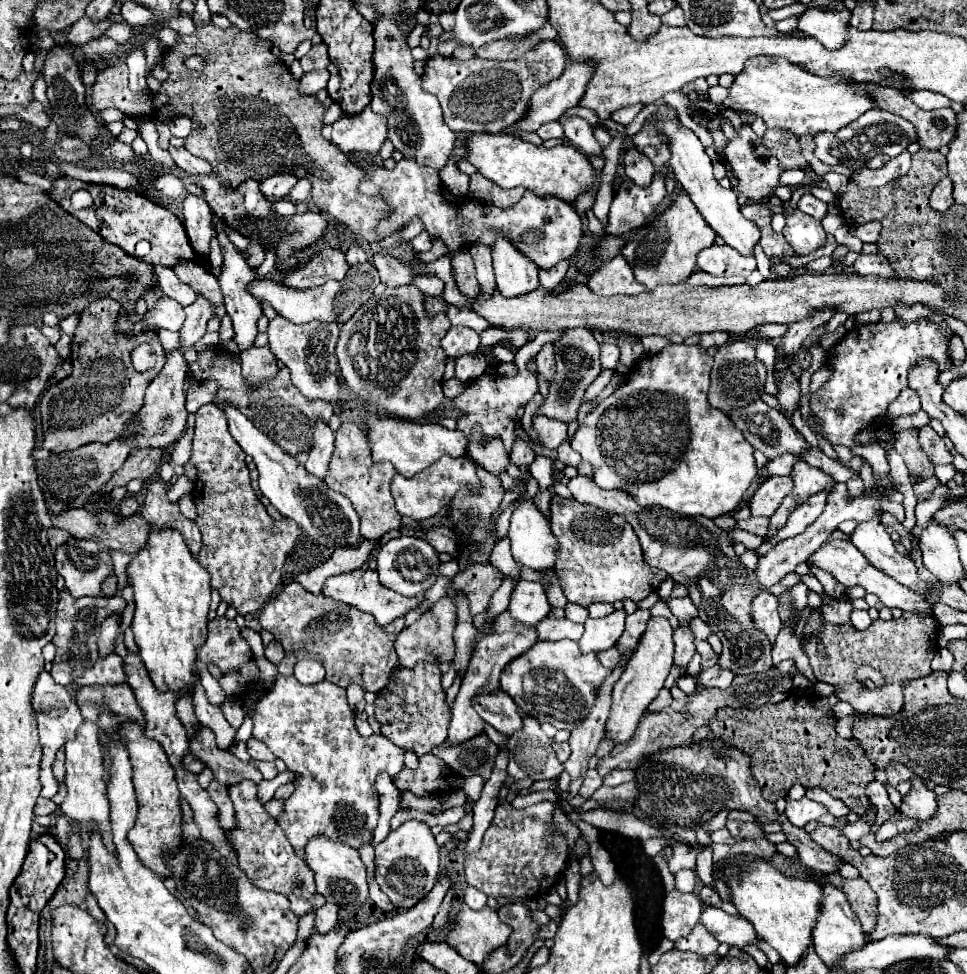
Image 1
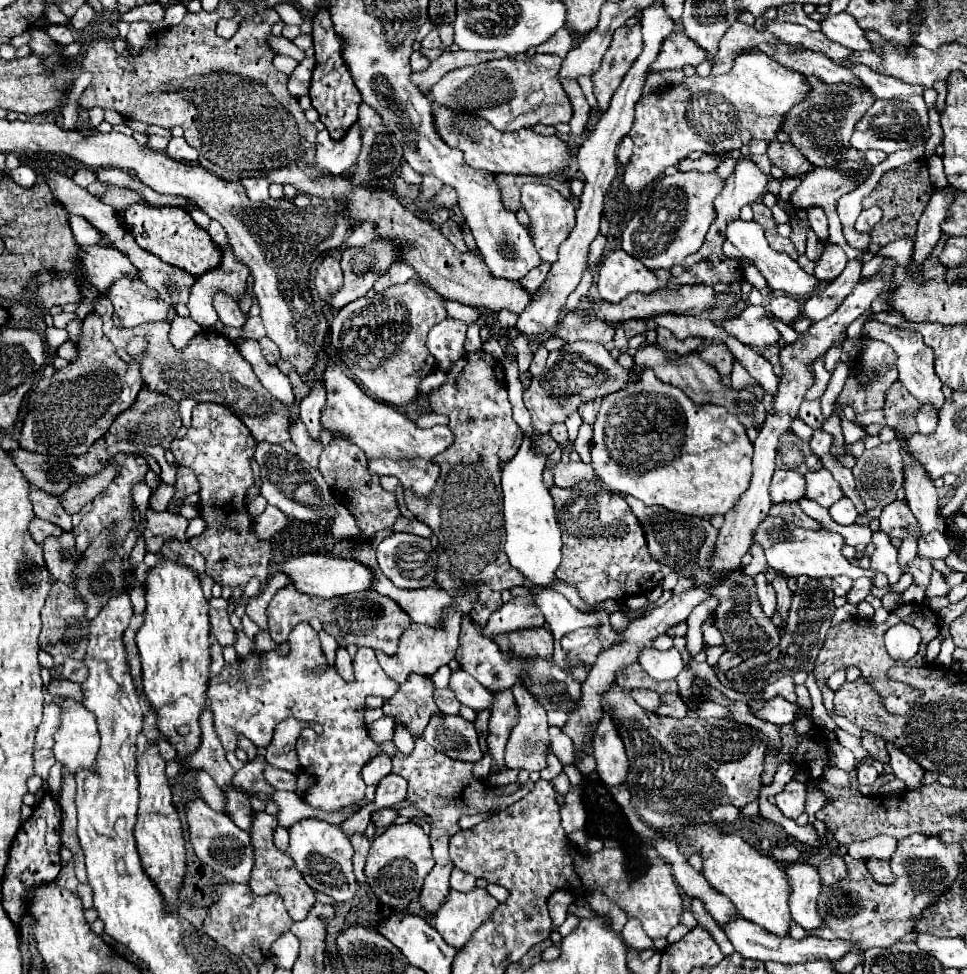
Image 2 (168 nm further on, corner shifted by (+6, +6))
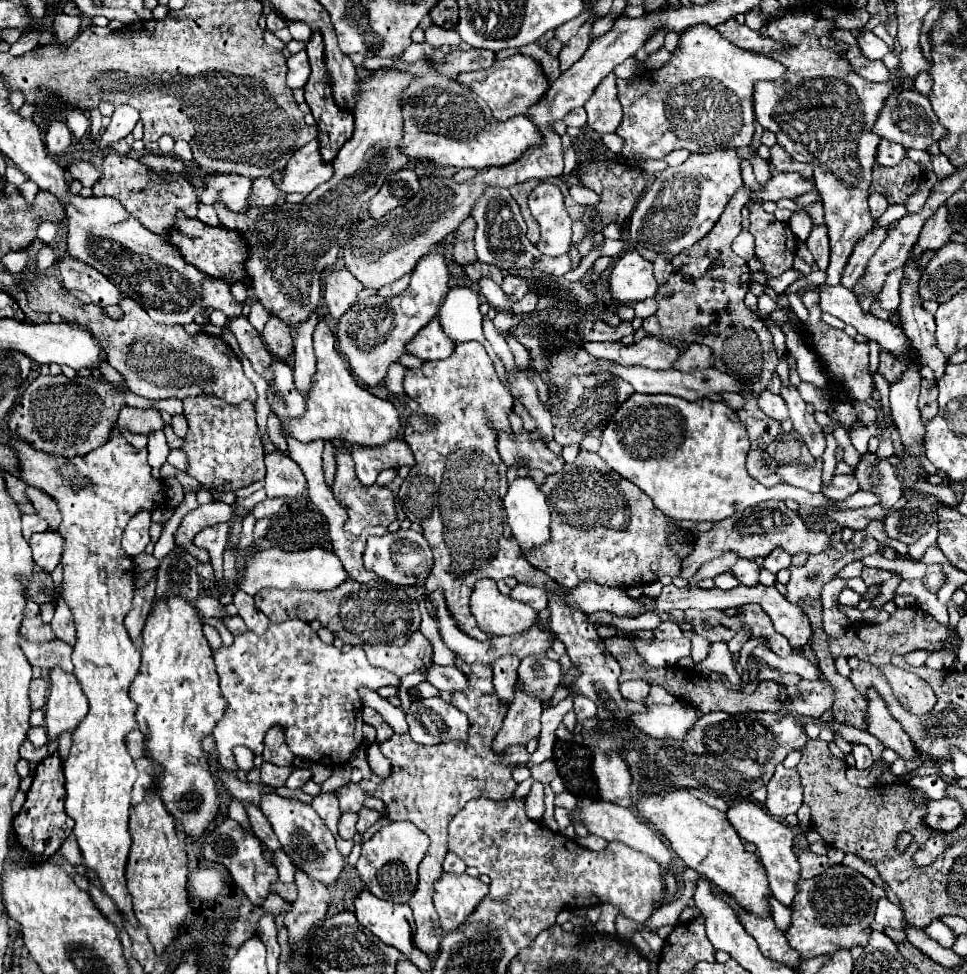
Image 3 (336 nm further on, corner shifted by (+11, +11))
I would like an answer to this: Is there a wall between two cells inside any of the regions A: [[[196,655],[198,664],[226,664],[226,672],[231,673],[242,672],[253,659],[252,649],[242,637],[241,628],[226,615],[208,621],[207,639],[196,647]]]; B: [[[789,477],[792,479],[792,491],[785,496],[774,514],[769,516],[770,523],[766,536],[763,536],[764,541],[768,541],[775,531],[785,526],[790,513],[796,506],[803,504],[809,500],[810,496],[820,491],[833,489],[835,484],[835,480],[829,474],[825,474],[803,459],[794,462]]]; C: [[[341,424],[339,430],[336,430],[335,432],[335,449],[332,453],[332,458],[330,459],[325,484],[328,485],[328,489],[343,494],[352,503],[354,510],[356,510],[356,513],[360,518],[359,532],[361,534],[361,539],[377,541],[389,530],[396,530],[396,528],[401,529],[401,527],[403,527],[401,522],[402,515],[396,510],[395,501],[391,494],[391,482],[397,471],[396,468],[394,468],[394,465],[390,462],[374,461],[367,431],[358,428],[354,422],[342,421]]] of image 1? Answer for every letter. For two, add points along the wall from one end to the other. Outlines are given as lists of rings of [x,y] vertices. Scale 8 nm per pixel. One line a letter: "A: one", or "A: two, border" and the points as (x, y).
A: one
B: one
C: one

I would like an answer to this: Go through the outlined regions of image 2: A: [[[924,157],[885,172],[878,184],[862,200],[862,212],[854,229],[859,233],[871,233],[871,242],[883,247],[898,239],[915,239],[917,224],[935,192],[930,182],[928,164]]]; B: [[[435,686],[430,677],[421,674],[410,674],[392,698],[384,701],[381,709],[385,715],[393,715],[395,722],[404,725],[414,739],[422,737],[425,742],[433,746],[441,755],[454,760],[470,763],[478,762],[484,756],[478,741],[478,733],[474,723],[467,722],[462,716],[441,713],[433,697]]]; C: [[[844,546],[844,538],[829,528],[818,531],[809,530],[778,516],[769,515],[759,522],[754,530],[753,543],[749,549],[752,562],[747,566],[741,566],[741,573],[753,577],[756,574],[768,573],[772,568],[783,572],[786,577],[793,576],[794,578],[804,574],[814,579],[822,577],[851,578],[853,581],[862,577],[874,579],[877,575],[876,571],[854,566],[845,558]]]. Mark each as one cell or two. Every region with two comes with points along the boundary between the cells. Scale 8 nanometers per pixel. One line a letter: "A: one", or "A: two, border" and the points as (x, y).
A: two, border (863, 209), (877, 205), (882, 212), (881, 217), (871, 229), (871, 232)
B: two, border (440, 713), (435, 712), (429, 718), (421, 732), (421, 736)
C: two, border (752, 543), (761, 547), (766, 565), (769, 568)

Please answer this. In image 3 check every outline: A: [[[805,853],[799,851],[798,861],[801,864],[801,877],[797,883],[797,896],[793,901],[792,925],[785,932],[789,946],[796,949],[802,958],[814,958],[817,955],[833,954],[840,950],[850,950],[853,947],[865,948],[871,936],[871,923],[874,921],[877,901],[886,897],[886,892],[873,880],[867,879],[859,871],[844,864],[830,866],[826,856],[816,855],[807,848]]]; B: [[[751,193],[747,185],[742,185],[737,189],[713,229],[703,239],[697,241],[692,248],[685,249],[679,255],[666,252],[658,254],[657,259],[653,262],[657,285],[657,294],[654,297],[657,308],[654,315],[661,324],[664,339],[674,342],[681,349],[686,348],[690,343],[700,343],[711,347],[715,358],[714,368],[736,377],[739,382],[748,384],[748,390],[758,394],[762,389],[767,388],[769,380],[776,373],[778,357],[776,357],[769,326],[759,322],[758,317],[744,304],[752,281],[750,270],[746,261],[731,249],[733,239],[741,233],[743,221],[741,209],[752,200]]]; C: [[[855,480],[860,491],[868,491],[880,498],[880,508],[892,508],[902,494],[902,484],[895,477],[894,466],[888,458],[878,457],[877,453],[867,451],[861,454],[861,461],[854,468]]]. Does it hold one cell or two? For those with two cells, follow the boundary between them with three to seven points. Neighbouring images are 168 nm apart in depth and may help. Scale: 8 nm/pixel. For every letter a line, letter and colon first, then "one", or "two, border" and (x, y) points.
A: two, border (830, 866), (815, 876), (802, 879)
B: one
C: one

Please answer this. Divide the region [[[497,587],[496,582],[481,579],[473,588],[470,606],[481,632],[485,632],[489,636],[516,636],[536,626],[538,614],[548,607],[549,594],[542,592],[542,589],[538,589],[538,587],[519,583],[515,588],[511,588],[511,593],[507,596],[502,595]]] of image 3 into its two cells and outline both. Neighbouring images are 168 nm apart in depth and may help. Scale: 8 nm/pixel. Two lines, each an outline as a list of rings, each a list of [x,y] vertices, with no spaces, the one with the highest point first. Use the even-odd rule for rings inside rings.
[[[481,579],[473,588],[470,606],[481,632],[485,632],[489,636],[516,636],[536,626],[538,614],[534,609],[507,595],[502,595],[497,587],[496,582],[490,579]]]
[[[519,583],[515,588],[511,588],[510,592],[508,597],[529,605],[537,614],[548,607],[549,594],[542,592],[542,589],[538,589],[538,587],[530,587],[530,585]]]

